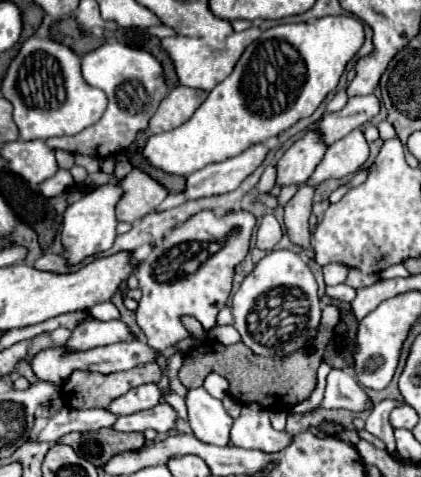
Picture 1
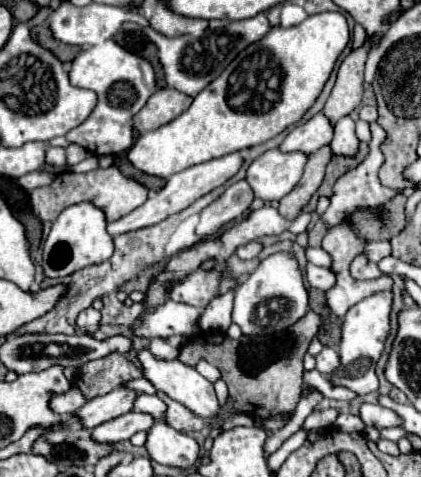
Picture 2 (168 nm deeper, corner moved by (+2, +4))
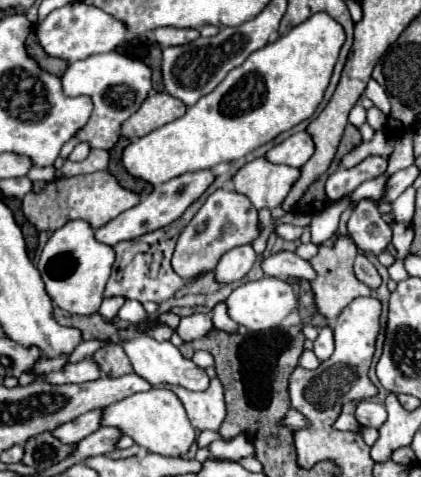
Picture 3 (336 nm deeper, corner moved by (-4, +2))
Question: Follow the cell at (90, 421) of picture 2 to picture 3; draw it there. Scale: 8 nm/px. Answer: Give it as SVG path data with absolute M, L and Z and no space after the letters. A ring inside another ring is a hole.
M96 408L96 410L90 410L78 418L74 418L72 422L66 422L64 426L58 426L54 430L54 434L66 442L66 444L72 444L72 442L80 442L82 438L86 438L88 434L96 432L100 426L102 426L102 416L104 416L104 408Z

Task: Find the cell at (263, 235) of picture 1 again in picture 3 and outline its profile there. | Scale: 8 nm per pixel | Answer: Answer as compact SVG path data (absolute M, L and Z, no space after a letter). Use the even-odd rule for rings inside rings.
M250 244L236 246L236 248L228 250L220 258L220 262L218 262L216 270L214 270L216 280L224 282L224 284L240 280L242 276L248 274L248 270L254 266L254 262L256 262L256 254L254 254L254 250L252 250Z

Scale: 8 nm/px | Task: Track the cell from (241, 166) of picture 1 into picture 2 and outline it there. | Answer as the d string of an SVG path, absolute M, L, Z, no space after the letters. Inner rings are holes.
M234 152L234 154L226 154L222 158L214 158L214 160L208 160L208 162L202 162L202 164L196 164L196 166L190 166L174 176L170 176L164 184L162 190L158 190L154 196L152 196L152 202L144 202L138 210L132 210L130 214L110 222L106 226L106 232L114 238L114 236L120 236L120 234L126 234L126 232L132 232L132 230L138 230L138 228L144 228L144 226L154 226L158 222L162 222L164 218L176 214L176 212L182 212L184 208L188 208L194 200L198 200L200 196L208 194L210 190L222 186L228 178L232 178L238 168L242 166L242 156L240 152Z

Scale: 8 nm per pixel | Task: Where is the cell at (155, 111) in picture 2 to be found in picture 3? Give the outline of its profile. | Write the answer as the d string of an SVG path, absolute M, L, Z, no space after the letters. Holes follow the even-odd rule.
M152 92L144 100L140 110L124 122L122 134L130 140L142 138L142 136L150 134L152 130L182 118L186 114L186 110L188 110L186 104L180 102L178 98L170 96L168 92Z

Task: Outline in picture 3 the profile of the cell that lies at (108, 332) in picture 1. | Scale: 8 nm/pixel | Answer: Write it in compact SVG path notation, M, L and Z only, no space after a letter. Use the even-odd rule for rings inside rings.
M70 220L58 228L46 242L38 270L46 284L46 292L56 306L78 316L92 316L102 304L102 292L110 278L112 264L116 260L114 248L102 244L94 236L94 228L86 220Z

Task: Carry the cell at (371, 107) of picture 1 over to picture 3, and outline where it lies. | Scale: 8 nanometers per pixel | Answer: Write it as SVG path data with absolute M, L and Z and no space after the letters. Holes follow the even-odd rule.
M302 130L292 134L272 150L268 150L266 158L274 164L288 164L300 168L304 162L308 162L312 154L314 154L314 140L306 130Z

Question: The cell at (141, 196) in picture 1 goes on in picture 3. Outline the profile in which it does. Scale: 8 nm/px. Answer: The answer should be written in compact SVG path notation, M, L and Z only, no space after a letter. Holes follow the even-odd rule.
M102 170L86 176L58 178L50 182L42 192L26 194L22 200L22 210L28 222L34 224L38 230L48 230L48 224L58 228L64 222L74 218L82 218L90 222L94 228L100 228L110 220L114 220L118 214L134 208L138 202L140 202L140 196L136 192L122 188L108 170Z

